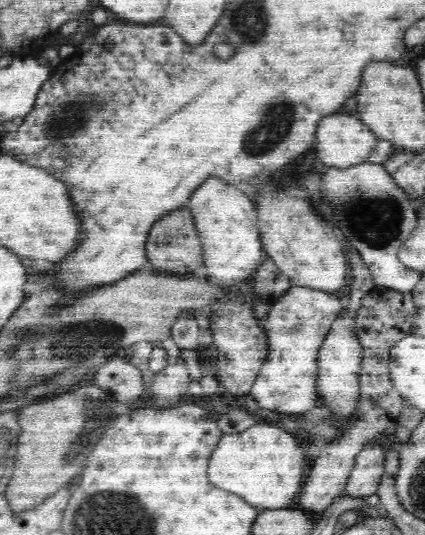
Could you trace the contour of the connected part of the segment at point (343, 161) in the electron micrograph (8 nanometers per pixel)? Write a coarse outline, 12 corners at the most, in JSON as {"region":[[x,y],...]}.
{"region":[[356,114],[317,124],[315,152],[326,168],[367,161],[377,136]]}

